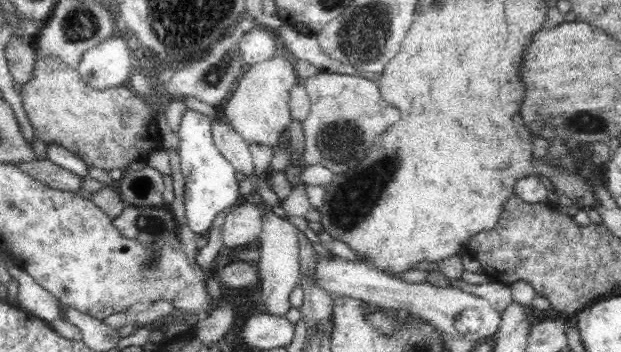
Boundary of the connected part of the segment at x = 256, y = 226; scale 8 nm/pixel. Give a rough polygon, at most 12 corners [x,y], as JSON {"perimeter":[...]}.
{"perimeter":[[245,202],[221,226],[226,251],[259,240],[263,212]]}

